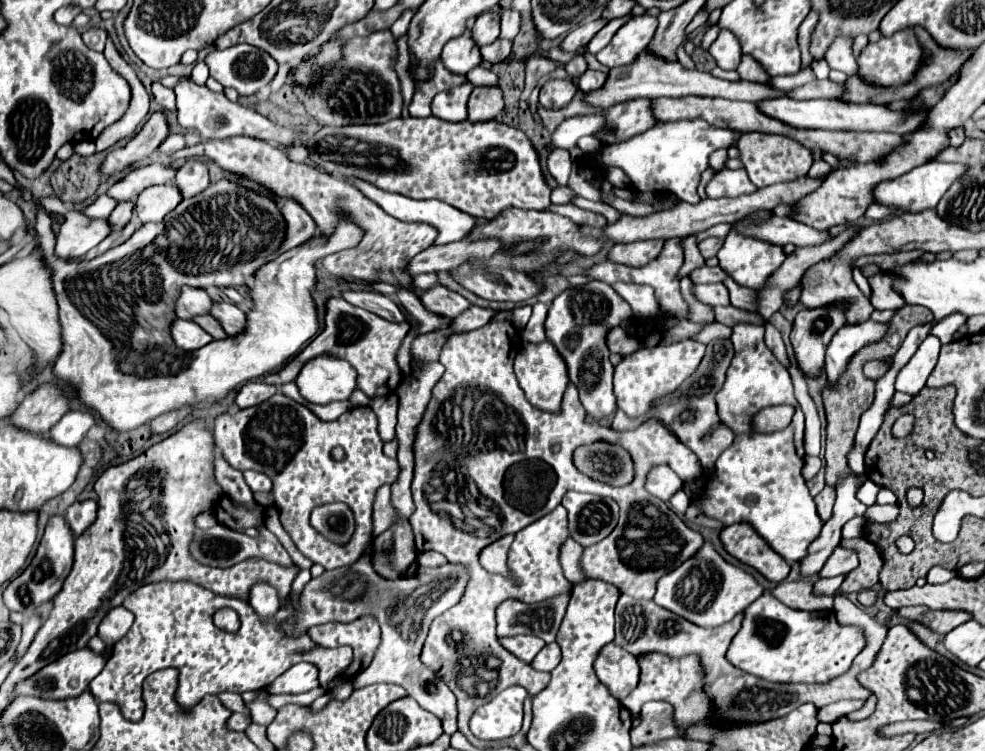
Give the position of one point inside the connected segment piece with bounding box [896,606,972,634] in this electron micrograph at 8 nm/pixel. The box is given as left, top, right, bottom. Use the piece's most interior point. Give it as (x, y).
(942, 622)

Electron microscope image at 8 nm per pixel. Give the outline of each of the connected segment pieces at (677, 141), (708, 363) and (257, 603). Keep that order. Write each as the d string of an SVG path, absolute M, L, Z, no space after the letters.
M678 120L670 124L658 122L654 128L632 136L630 140L610 144L600 148L598 152L592 152L590 158L596 166L618 166L622 168L630 180L632 186L640 192L674 192L678 198L690 204L698 203L701 198L696 192L700 174L708 166L708 156L718 148L734 146L734 132L732 130L720 130L704 120Z
M712 340L706 346L706 354L698 366L698 370L666 400L662 400L656 410L652 412L652 418L660 420L662 424L668 424L668 428L676 434L676 438L686 444L700 462L714 462L730 444L734 444L734 430L722 422L718 416L718 406L716 406L716 394L724 384L726 370L732 360L732 344L730 340Z
M256 584L250 590L250 606L258 612L258 616L266 622L272 622L274 614L280 610L280 600L276 590L268 584Z

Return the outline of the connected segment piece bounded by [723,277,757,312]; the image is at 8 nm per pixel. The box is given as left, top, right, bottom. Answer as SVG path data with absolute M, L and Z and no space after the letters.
M731 277L724 282L728 288L730 303L749 312L757 312L757 304L754 302L754 292L752 289L739 285Z

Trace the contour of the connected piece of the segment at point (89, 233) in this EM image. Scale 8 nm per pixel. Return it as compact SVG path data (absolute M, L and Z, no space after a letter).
M68 212L66 220L62 222L62 226L60 226L58 234L56 234L56 248L54 248L54 252L62 260L78 260L78 258L84 258L84 254L88 250L98 246L108 234L110 234L108 220L90 220L84 214L80 214L80 212Z

